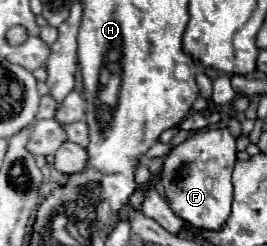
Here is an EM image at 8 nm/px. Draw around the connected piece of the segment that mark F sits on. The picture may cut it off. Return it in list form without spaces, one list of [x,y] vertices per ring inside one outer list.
[[[210,130],[206,134],[196,134],[188,138],[186,142],[178,144],[166,158],[164,170],[162,170],[162,182],[160,182],[160,194],[168,200],[170,208],[184,218],[188,224],[200,228],[200,230],[222,230],[222,226],[228,220],[230,206],[232,206],[232,168],[236,164],[236,138],[230,134],[230,130]]]

